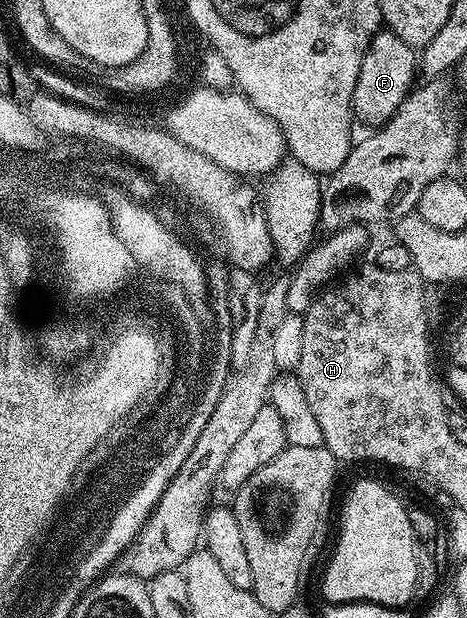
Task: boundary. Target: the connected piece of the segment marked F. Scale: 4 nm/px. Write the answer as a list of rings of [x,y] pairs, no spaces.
[[[378,31],[371,39],[363,55],[363,67],[359,67],[359,79],[355,79],[353,92],[353,116],[358,122],[371,127],[385,126],[399,111],[400,104],[414,88],[413,76],[419,73],[419,53],[412,49],[399,35]]]

